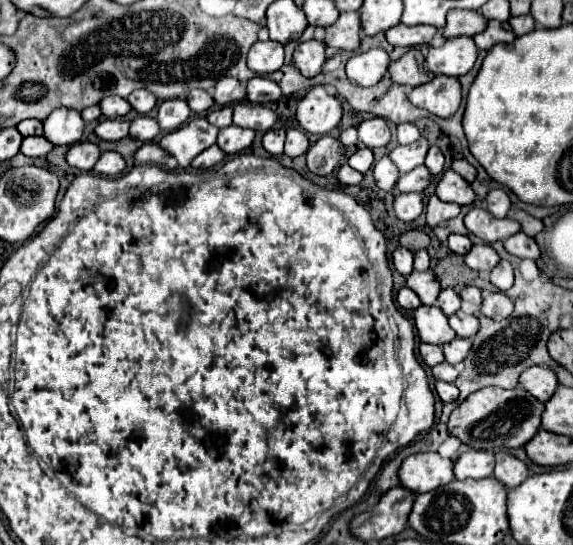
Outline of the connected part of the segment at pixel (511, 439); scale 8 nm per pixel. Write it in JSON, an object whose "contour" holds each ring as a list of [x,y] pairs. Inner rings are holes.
{"contour":[[[487,387],[469,395],[451,413],[447,421],[447,431],[449,435],[457,437],[471,449],[483,449],[483,451],[517,449],[523,447],[539,431],[541,413],[543,413],[543,403],[535,401],[535,397],[531,397],[531,393],[527,393],[523,387],[515,387],[509,391],[499,387]]]}

